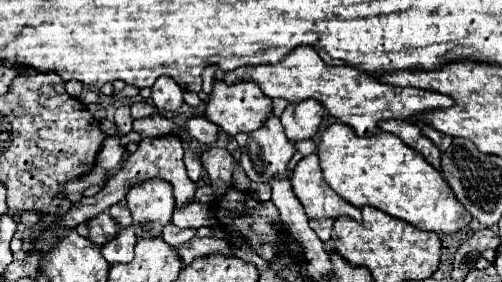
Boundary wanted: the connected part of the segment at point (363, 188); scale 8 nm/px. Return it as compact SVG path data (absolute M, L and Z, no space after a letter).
M332 124L322 132L318 156L324 180L356 208L374 206L394 218L406 220L418 230L442 234L456 234L474 220L456 200L442 174L394 134L376 132L360 138L350 126Z

